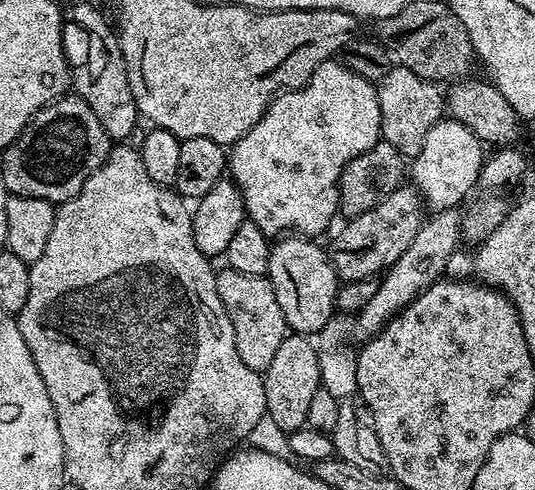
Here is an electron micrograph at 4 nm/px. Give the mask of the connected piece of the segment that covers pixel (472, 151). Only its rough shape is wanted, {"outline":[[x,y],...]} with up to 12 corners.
{"outline":[[444,117],[409,175],[432,212],[477,187],[484,144]]}

